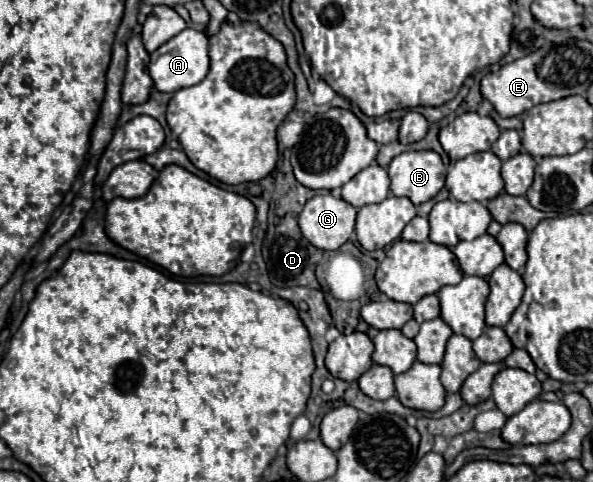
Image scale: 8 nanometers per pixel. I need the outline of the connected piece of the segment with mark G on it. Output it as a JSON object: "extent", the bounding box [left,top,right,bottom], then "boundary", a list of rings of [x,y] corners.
{"extent":[298,195,356,251],"boundary":[[[316,195],[298,215],[302,235],[322,251],[336,251],[354,233],[356,209],[340,197]]]}

